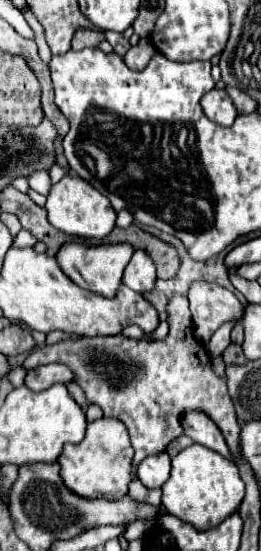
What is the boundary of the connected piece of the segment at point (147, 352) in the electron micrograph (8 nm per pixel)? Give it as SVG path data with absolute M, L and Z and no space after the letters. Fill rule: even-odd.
M173 296L167 312L171 316L171 330L163 340L135 340L123 334L115 336L81 336L53 346L35 350L25 358L21 368L35 364L65 362L75 372L75 382L83 388L89 402L101 406L105 416L125 422L129 428L131 444L135 448L135 466L149 454L163 452L167 444L183 436L181 416L185 412L205 412L223 432L233 456L239 444L239 422L233 402L227 394L225 380L215 376L211 360L199 340L193 336L189 302L183 296ZM189 324L189 338L187 338ZM203 348L203 350L201 350ZM203 362L203 372L199 370Z

